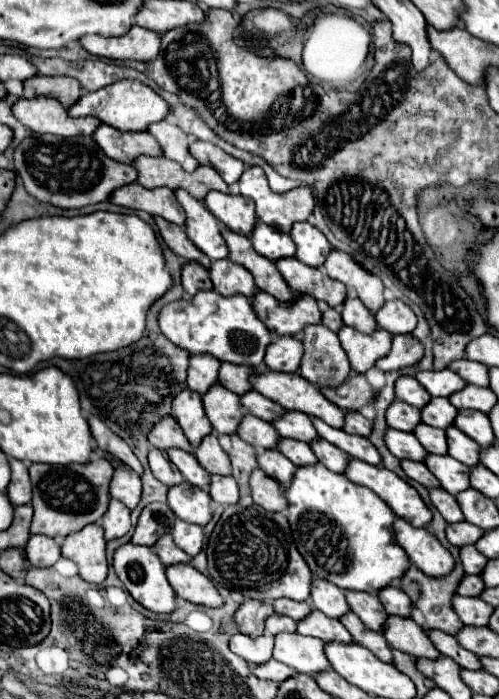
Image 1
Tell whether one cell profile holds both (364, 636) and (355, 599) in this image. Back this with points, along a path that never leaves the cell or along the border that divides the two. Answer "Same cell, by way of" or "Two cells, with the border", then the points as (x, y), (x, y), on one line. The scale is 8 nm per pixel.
Two cells, with the border (350, 611), (357, 614), (358, 618), (370, 630), (383, 632)

